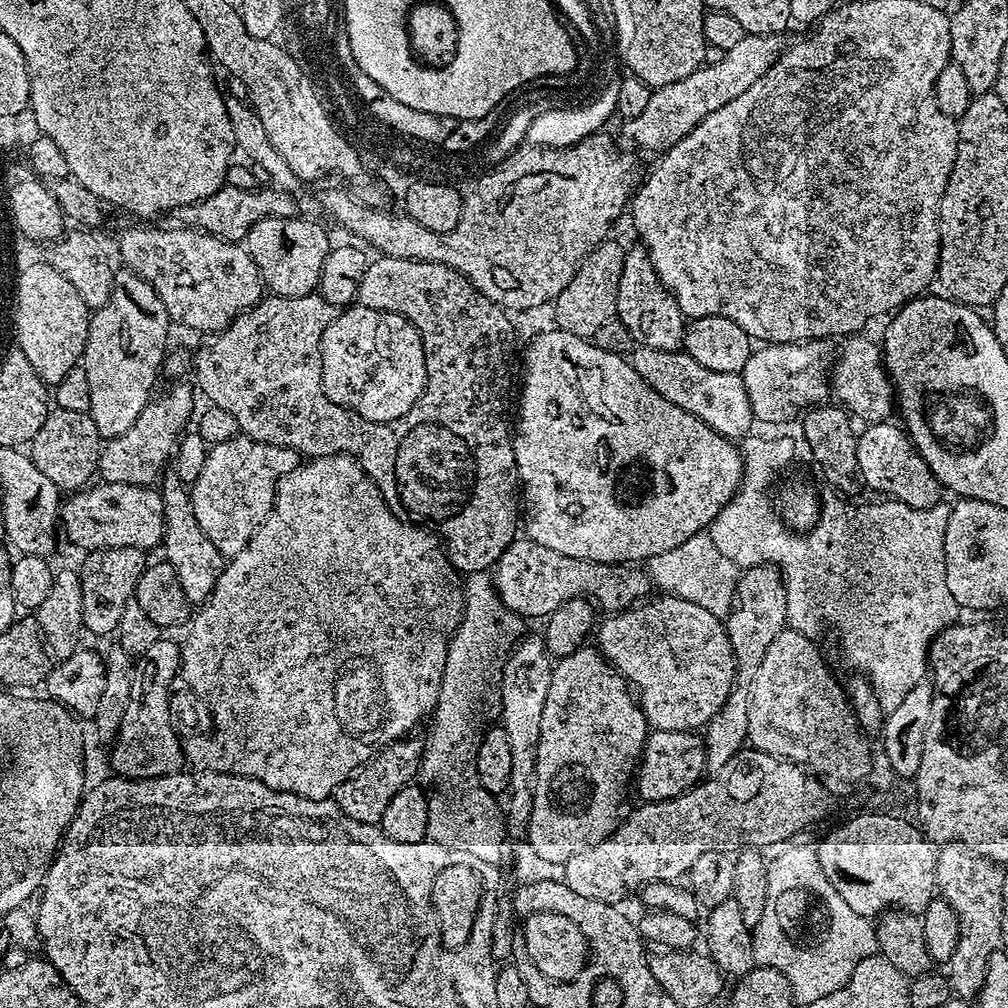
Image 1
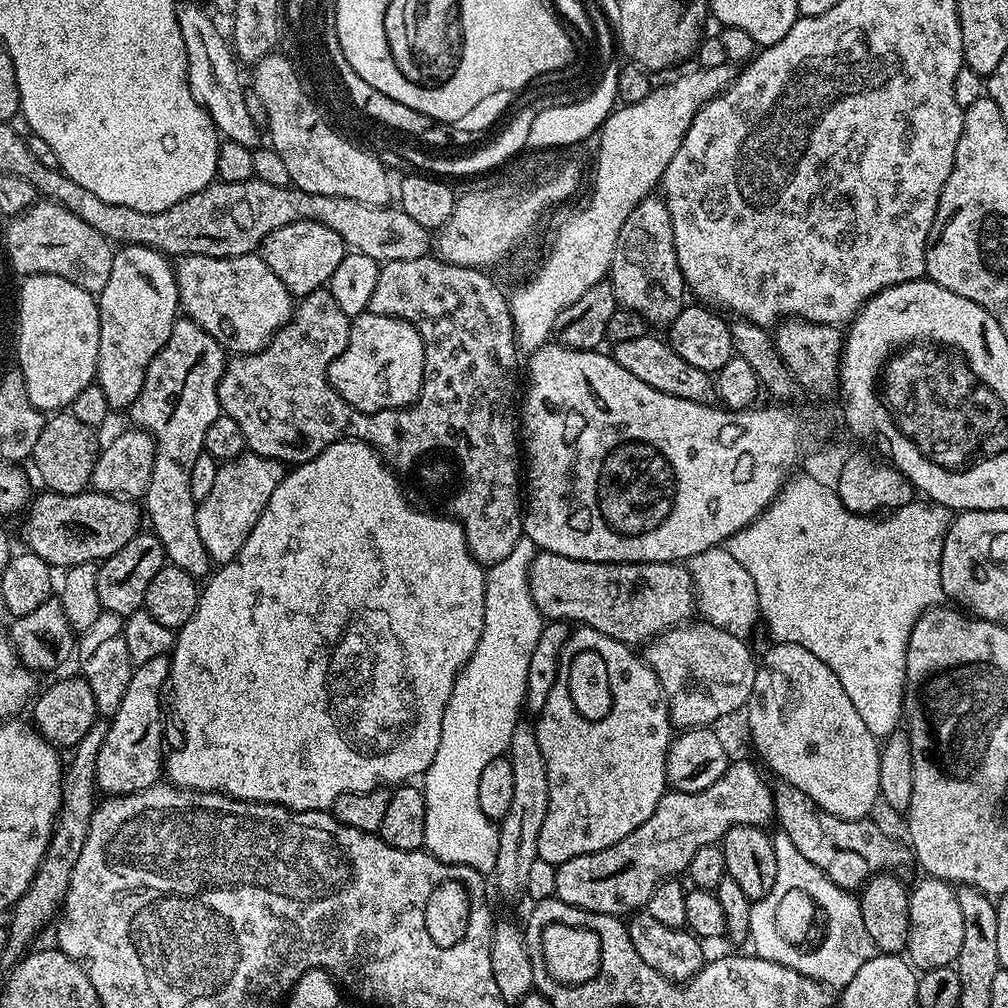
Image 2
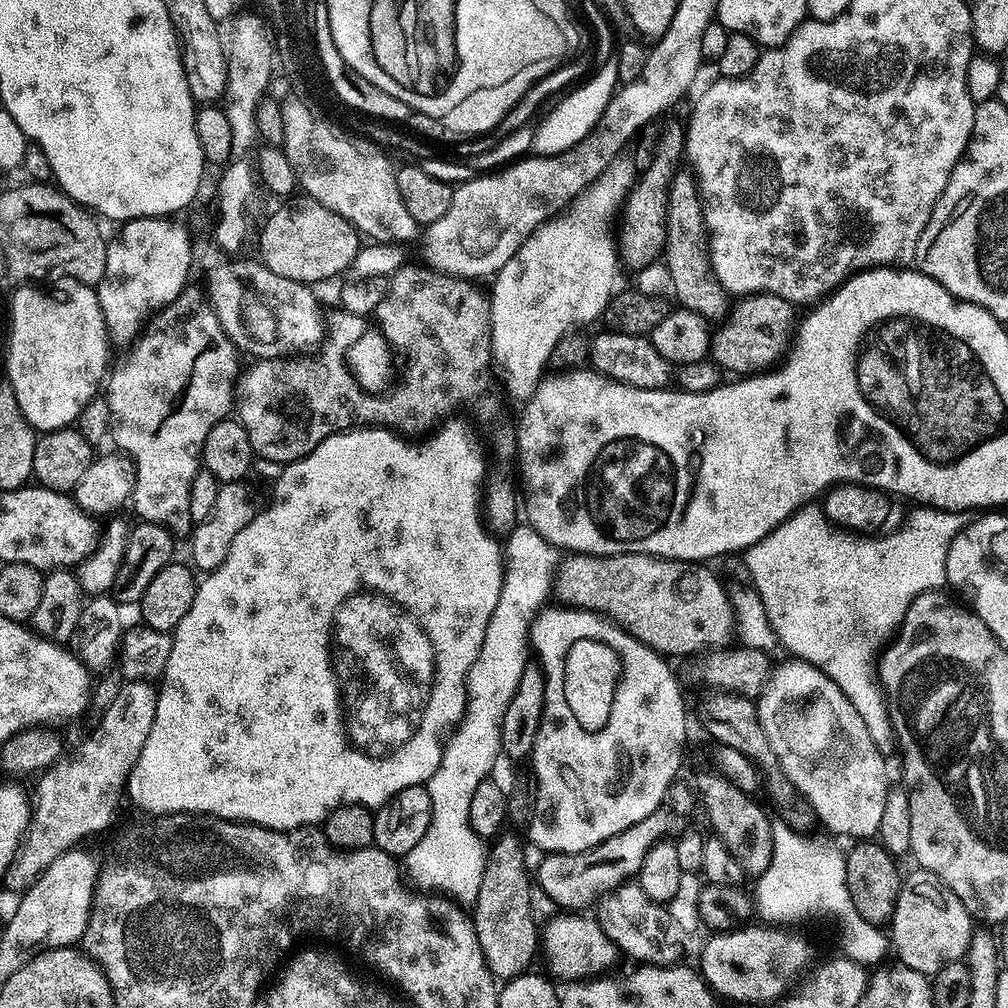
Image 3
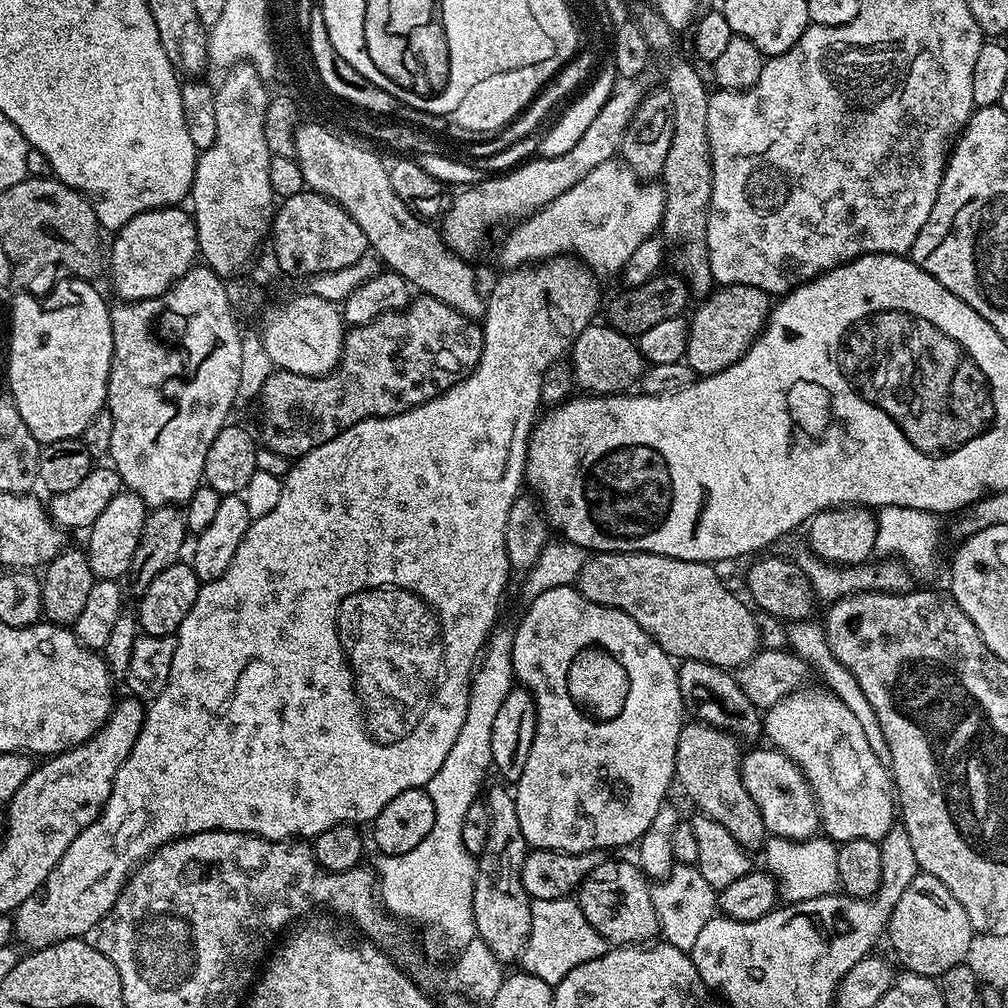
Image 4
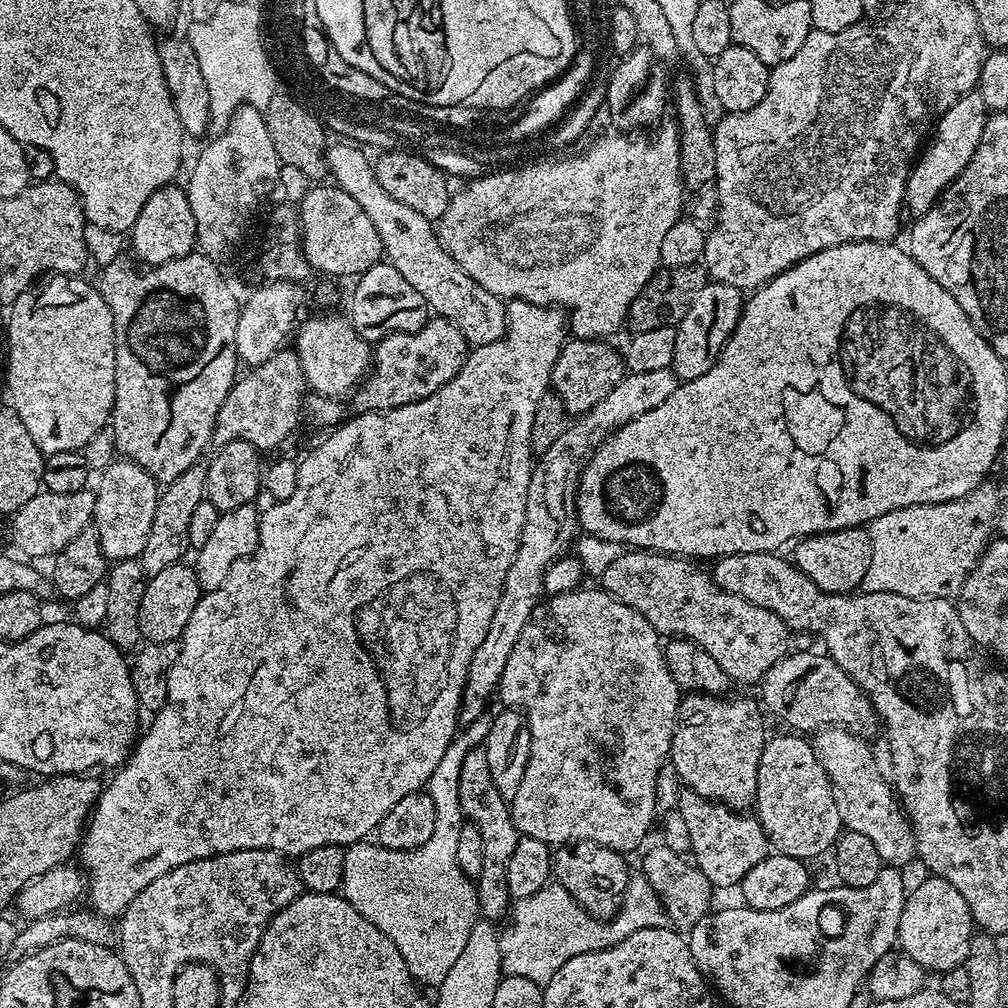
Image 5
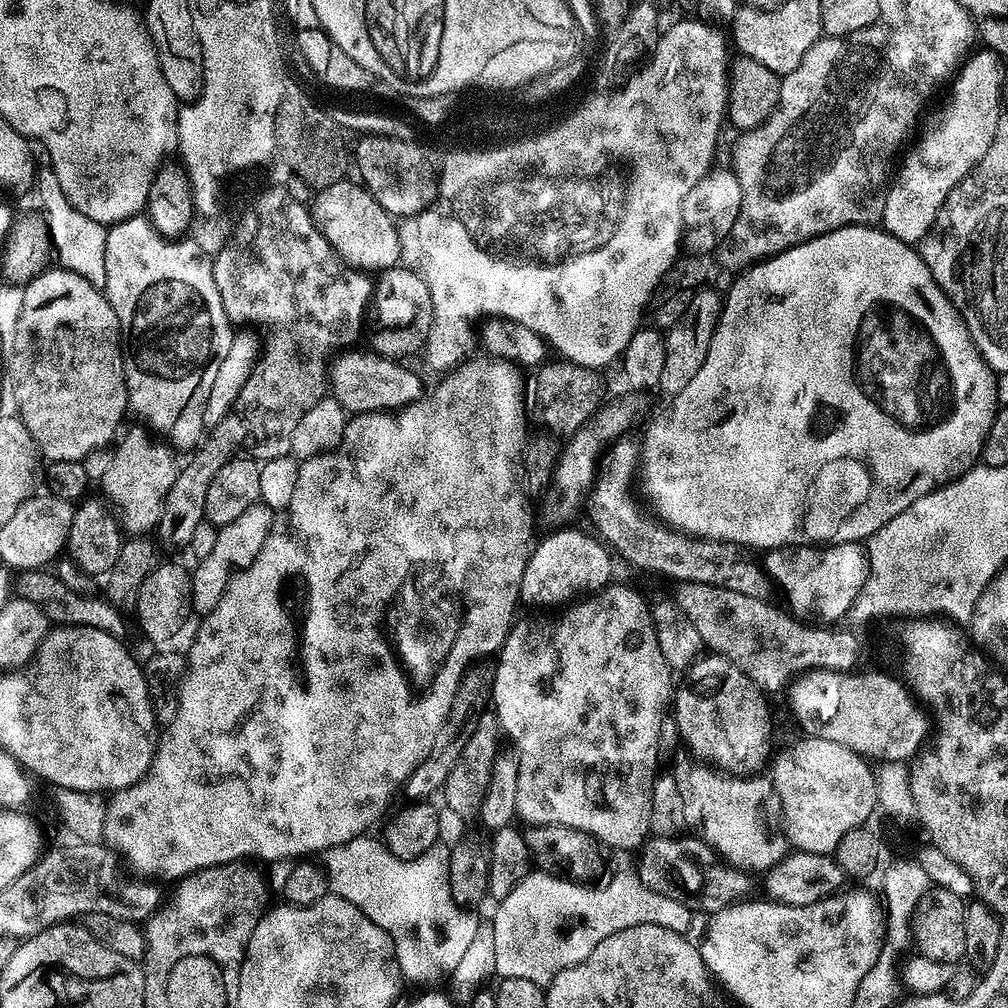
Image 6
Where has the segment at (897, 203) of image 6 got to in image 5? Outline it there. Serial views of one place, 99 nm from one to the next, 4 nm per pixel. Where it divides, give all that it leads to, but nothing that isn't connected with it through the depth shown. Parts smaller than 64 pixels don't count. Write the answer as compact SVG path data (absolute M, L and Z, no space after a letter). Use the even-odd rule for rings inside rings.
M973 90L938 117L926 147L912 165L904 191L904 207L909 213L913 212L913 217L925 216L931 208L935 208L940 195L955 182L962 170L966 170L970 158L974 158L974 150L978 150L978 142L982 142L982 126L986 126L989 115L979 91Z

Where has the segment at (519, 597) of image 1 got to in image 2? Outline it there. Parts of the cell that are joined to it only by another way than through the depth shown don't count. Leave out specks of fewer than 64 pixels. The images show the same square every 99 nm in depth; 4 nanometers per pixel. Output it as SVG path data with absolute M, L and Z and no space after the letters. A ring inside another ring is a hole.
M537 551L528 568L530 594L541 616L549 621L563 620L587 626L629 646L643 645L655 636L679 628L694 616L696 594L691 574L683 563L654 562L653 564L603 564L566 558L562 554Z

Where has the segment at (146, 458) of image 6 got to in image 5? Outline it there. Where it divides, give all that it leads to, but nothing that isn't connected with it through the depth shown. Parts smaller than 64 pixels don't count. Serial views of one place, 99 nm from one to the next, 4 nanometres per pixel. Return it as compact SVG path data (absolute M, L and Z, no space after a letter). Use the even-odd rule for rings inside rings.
M123 458L111 464L99 480L100 488L95 489L94 527L102 554L109 562L139 561L142 550L146 550L146 538L150 538L150 526L154 526L154 510L161 493L158 482L149 472L142 470L142 466Z

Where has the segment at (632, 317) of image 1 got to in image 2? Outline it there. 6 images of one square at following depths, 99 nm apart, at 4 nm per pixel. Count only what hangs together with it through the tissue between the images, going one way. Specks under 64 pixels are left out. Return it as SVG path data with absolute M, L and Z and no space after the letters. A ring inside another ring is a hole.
M659 195L647 196L622 222L612 255L610 283L617 305L641 316L648 326L667 326L686 307L686 285L674 250L670 210Z

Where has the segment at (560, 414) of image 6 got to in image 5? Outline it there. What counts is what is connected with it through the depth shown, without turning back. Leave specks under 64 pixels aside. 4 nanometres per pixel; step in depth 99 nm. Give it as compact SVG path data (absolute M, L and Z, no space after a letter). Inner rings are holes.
M572 338L558 354L558 362L554 362L554 370L550 381L551 387L562 398L566 410L570 414L583 414L591 410L595 404L602 402L618 382L626 375L624 358L619 351L611 348L611 343L603 339L582 340Z

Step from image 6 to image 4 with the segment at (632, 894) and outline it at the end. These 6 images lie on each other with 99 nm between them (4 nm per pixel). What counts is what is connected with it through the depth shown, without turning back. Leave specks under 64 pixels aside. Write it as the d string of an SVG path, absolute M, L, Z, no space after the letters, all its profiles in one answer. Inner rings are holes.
M575 899L532 900L532 921L530 922L530 938L526 942L518 964L523 971L534 978L546 982L550 986L562 982L574 966L582 966L582 962L590 962L599 956L605 956L609 943L586 922L579 903Z

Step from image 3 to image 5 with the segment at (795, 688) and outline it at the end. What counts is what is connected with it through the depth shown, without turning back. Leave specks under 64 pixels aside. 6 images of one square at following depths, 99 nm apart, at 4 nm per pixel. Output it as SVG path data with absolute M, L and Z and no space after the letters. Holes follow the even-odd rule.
M833 726L815 735L814 747L837 791L843 825L851 832L870 838L881 861L887 865L904 868L912 860L914 862L918 853L912 824L891 781L878 771L871 745L846 728Z

